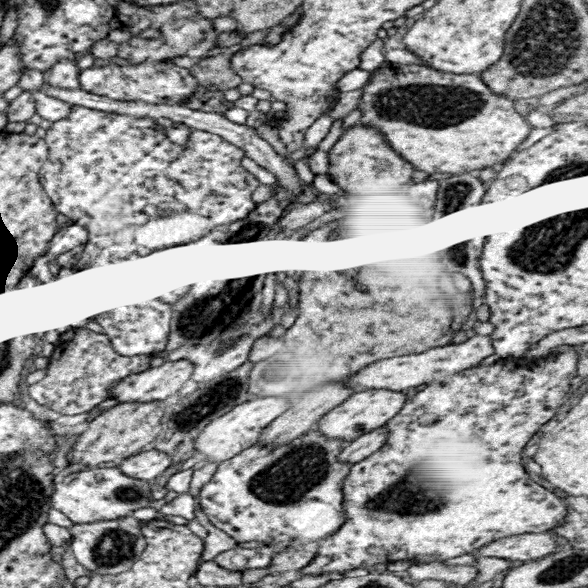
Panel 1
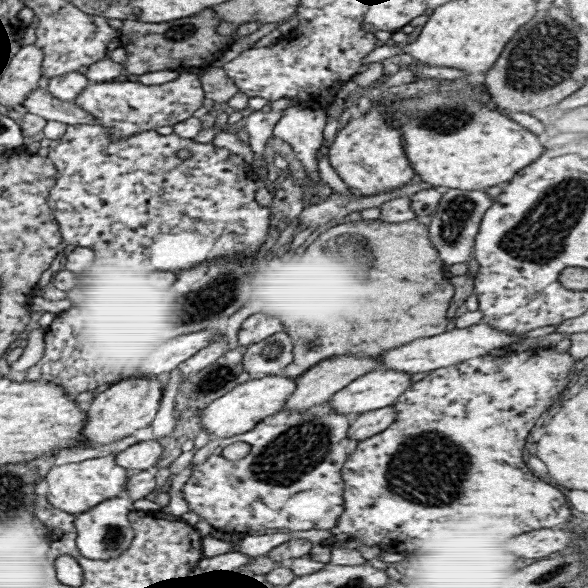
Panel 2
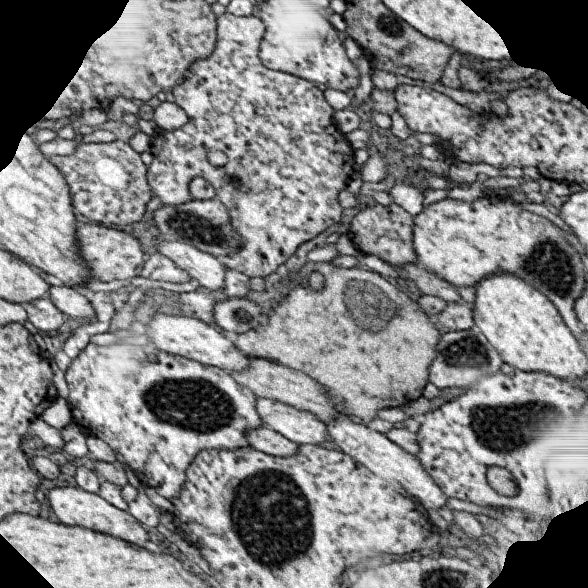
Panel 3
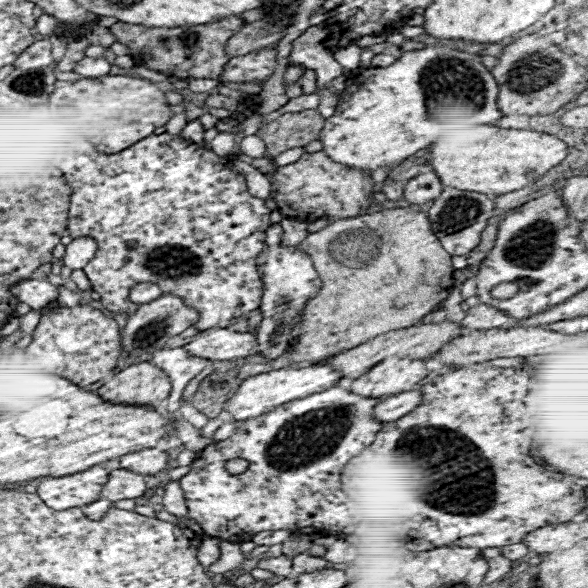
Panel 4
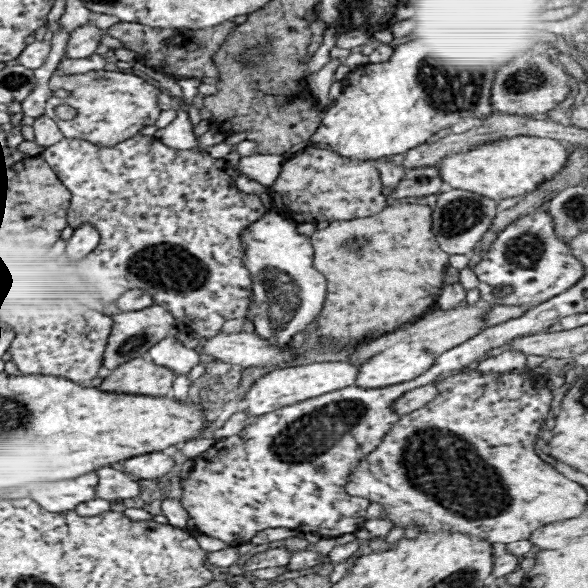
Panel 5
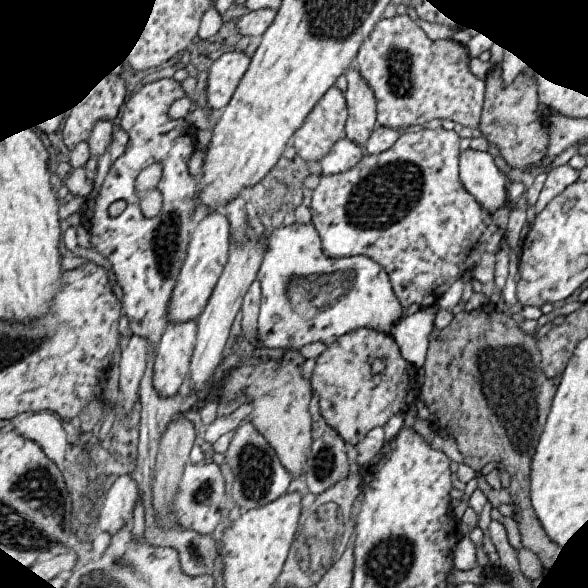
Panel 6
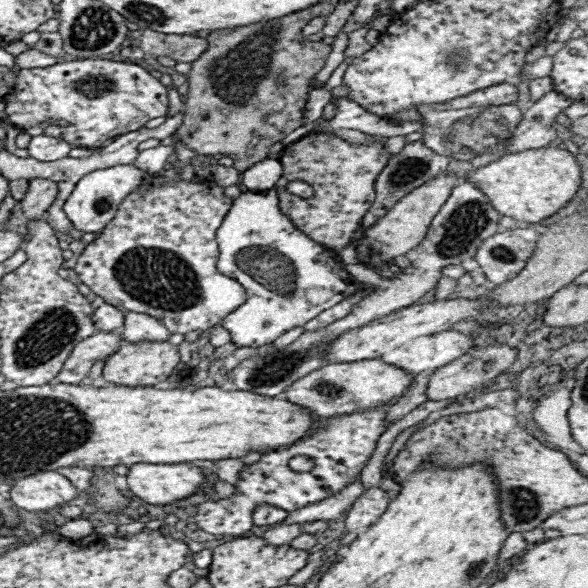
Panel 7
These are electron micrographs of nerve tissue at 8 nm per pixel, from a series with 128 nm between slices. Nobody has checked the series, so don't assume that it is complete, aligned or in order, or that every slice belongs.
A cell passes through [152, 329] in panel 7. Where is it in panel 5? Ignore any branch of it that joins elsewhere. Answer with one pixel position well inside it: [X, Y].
[168, 352]

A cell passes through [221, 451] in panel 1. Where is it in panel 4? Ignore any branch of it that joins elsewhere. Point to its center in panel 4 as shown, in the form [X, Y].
[260, 393]

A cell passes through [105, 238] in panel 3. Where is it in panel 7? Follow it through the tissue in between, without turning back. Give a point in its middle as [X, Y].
[140, 364]

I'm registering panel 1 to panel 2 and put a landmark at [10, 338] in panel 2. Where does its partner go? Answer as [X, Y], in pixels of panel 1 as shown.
[16, 357]

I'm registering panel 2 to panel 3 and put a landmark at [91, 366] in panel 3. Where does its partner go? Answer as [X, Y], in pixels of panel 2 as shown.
[202, 489]

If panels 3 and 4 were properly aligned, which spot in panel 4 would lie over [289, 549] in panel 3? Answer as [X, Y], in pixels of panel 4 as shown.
[471, 477]

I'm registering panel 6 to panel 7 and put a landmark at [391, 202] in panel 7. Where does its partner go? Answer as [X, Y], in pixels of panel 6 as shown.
[313, 426]

